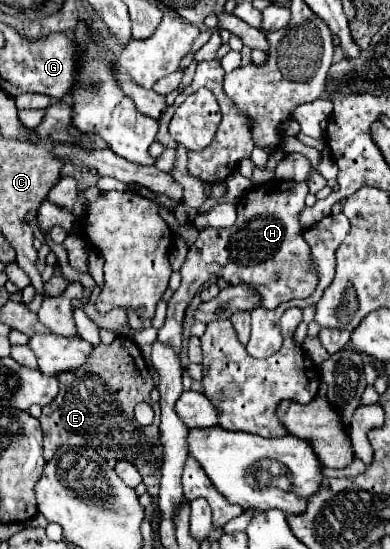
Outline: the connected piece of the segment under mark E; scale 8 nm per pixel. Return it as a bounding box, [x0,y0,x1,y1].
[39,338,163,502]

